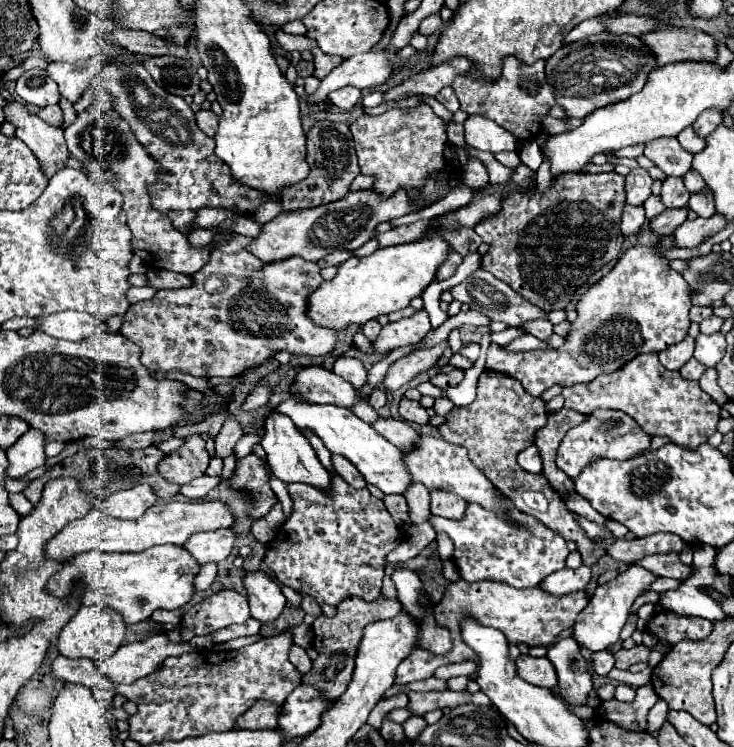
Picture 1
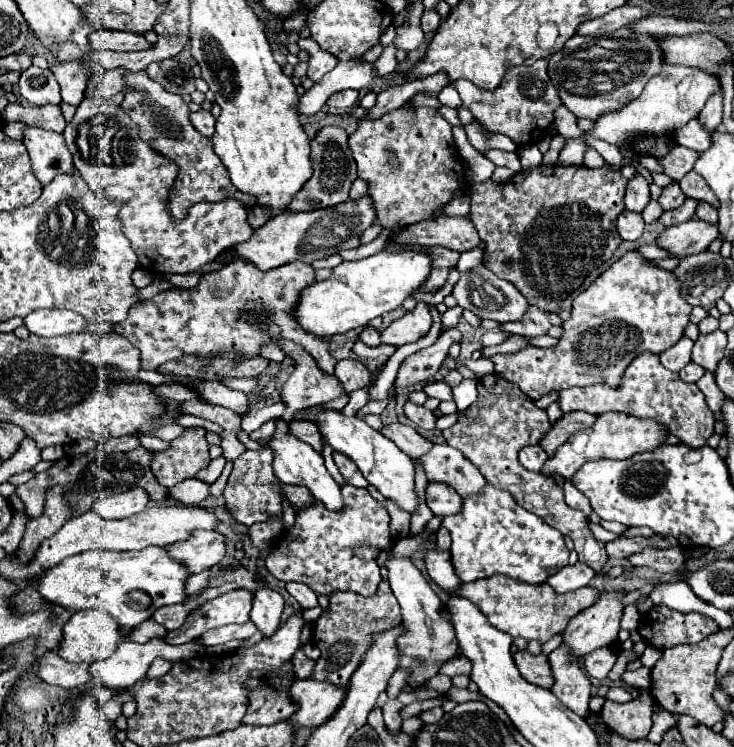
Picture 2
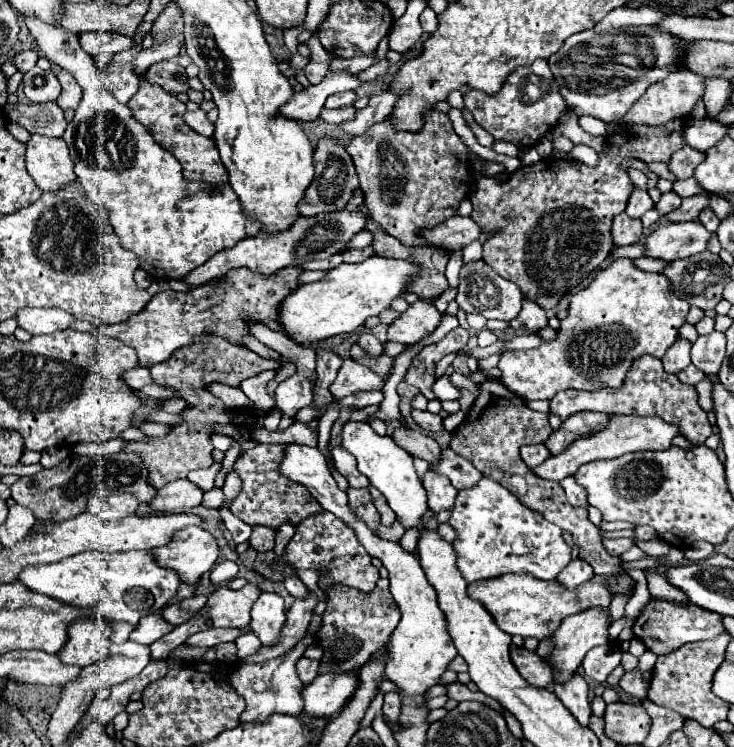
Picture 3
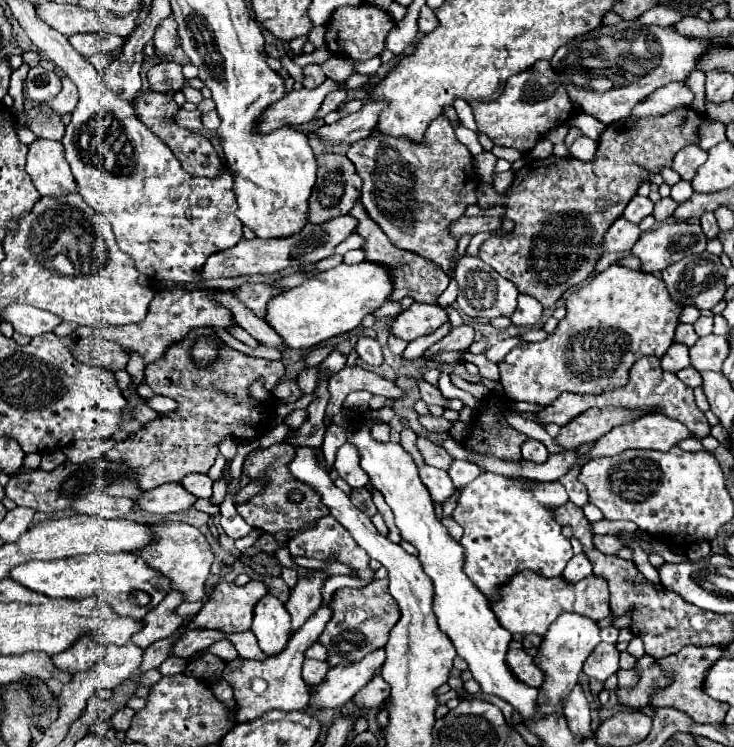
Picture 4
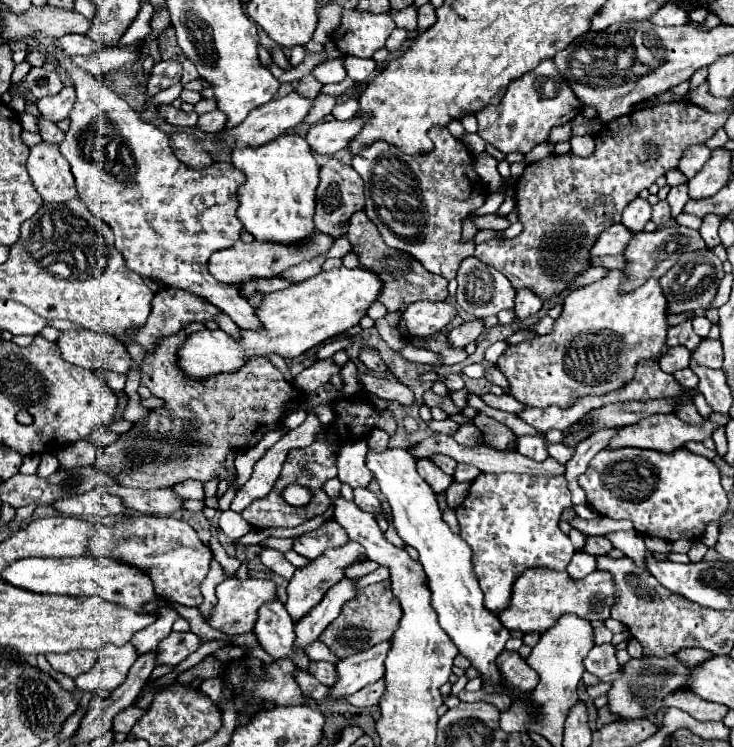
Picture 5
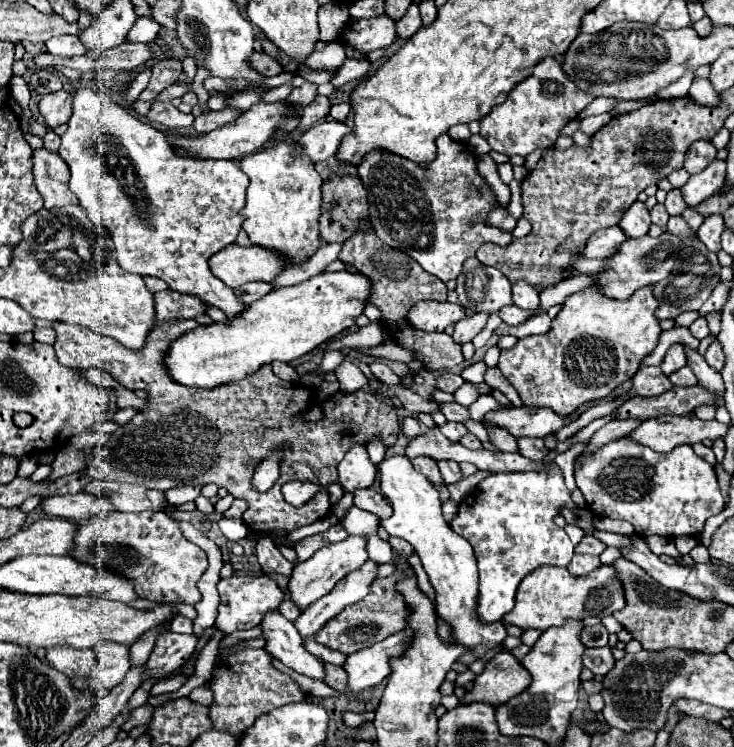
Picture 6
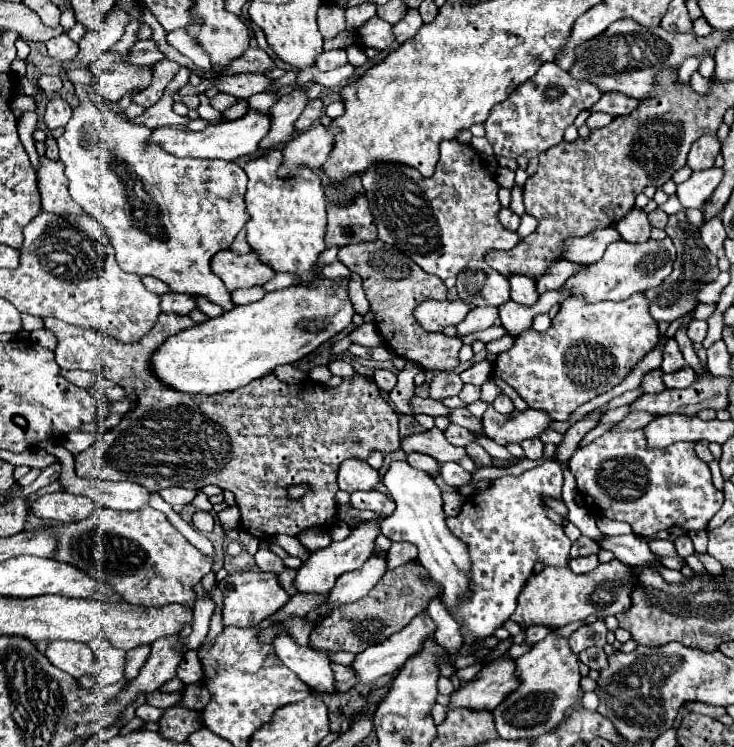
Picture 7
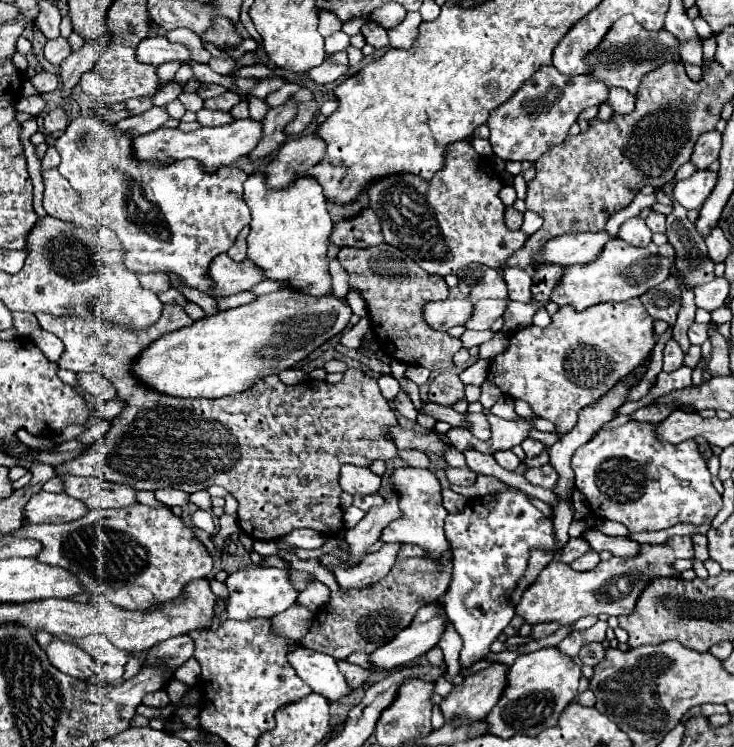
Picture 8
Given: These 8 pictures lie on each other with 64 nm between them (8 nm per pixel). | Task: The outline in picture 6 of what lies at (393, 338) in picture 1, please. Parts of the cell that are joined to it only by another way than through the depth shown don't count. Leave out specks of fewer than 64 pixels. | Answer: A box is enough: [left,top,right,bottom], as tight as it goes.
[408,302,466,332]

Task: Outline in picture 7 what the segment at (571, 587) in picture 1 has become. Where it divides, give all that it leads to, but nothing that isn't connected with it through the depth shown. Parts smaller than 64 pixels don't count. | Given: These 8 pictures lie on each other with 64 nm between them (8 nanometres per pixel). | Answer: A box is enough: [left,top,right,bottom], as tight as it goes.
[570,554,598,574]

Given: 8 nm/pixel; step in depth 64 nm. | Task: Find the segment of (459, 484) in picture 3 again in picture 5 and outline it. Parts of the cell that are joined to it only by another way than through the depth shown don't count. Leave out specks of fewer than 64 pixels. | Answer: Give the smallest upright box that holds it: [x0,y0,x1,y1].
[454,464,480,482]

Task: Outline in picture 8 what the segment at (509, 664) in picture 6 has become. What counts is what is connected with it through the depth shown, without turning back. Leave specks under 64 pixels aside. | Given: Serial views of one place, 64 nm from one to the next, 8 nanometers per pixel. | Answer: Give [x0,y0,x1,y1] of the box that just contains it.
[440,662,508,722]

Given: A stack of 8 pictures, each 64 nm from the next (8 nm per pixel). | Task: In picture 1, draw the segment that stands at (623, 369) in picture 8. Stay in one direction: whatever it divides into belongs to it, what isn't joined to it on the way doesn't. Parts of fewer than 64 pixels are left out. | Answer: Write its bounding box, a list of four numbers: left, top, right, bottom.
[486,236,692,396]

